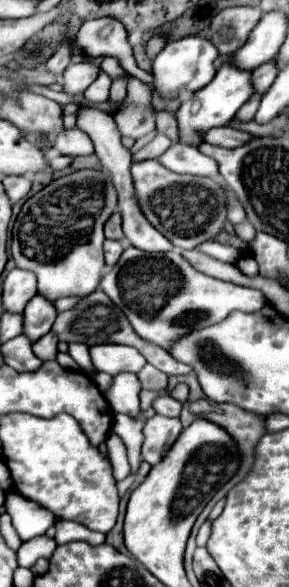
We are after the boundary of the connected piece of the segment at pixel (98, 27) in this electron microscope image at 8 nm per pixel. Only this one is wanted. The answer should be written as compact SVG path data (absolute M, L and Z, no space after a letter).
M104 17L84 21L76 35L76 47L80 47L80 51L90 57L116 57L124 71L128 71L142 83L152 85L152 75L136 65L132 57L132 47L128 43L128 31L118 19Z

